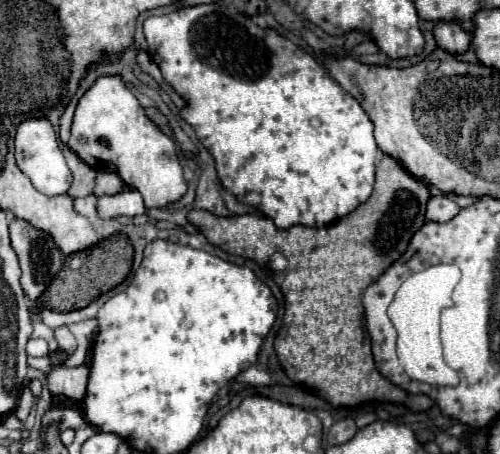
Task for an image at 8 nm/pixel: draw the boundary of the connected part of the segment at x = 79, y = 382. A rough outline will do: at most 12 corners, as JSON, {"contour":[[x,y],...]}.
{"contour":[[61,365],[47,375],[51,395],[83,399],[85,365]]}

